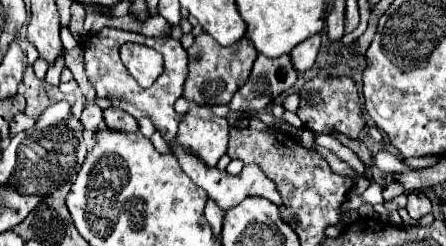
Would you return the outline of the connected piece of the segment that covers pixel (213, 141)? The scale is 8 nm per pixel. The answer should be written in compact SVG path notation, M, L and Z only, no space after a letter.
M191 107L191 113L181 117L177 143L187 147L207 167L215 167L227 151L229 123L225 117L215 117L209 107Z

